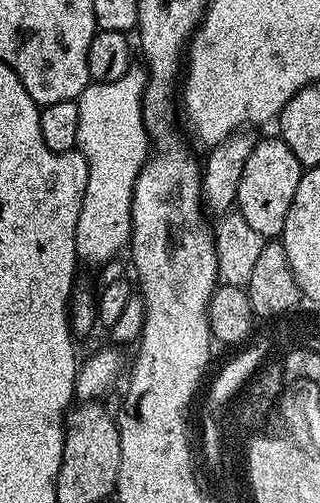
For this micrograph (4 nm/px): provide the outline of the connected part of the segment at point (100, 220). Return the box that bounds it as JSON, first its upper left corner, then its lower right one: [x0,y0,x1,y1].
[75,64,151,262]

